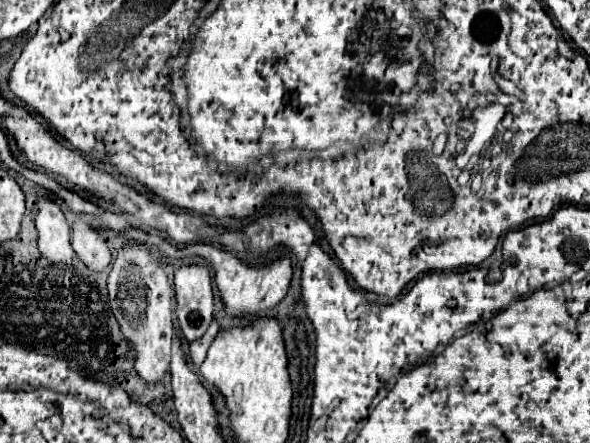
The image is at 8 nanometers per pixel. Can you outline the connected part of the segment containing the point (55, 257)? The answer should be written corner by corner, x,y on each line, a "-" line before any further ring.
38,197
36,205
36,229
40,235
38,247
42,255
46,255
50,263
70,263
74,251
70,245
70,227
64,211
52,197

